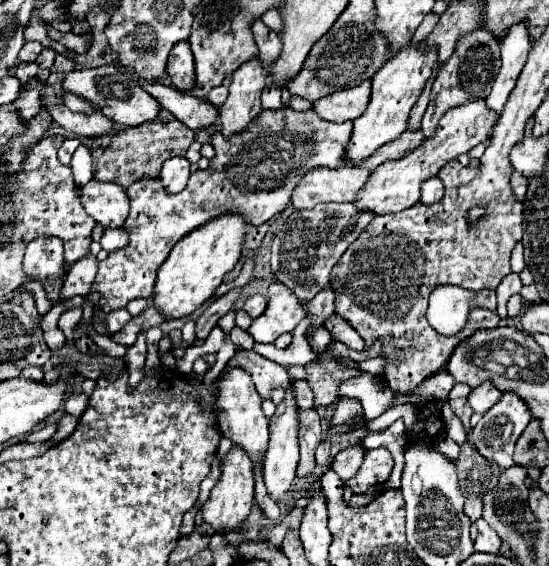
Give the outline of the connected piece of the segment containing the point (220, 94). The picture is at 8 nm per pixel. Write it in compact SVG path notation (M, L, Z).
M225 85L213 87L213 89L209 91L209 95L207 95L207 101L209 101L211 105L215 105L215 107L221 107L221 105L225 103L225 99L227 99L227 87L225 87Z

